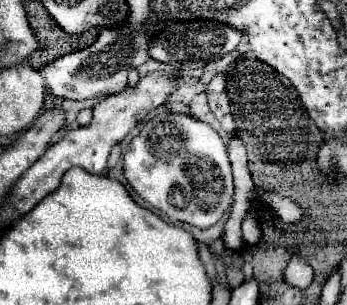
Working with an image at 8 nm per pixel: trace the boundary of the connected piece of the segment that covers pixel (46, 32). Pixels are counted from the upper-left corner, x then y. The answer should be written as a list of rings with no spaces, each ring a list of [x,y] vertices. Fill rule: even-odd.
[[[59,26],[35,28],[35,36],[39,40],[39,50],[35,50],[35,54],[31,54],[31,66],[35,66],[35,70],[41,70],[43,66],[51,64],[53,60],[57,60],[73,50],[89,46],[89,40],[85,36],[67,34]],[[77,38],[81,38],[81,42],[77,42]]]

